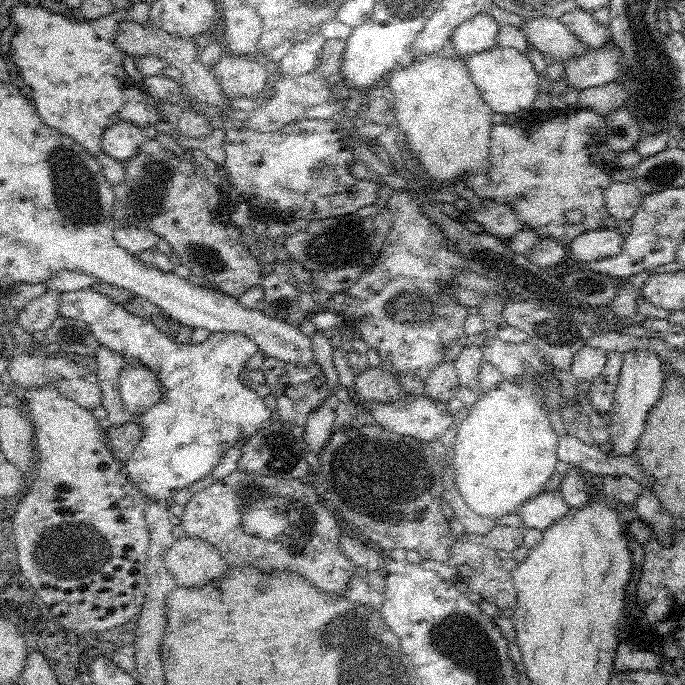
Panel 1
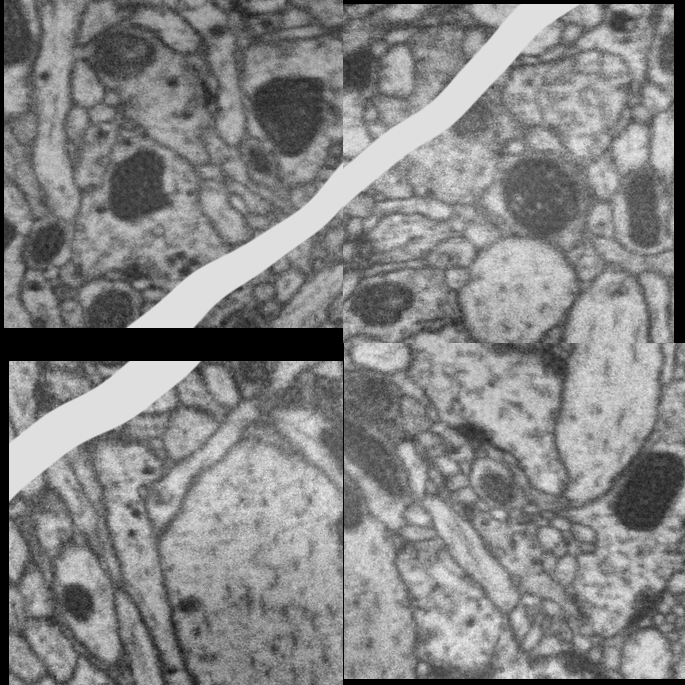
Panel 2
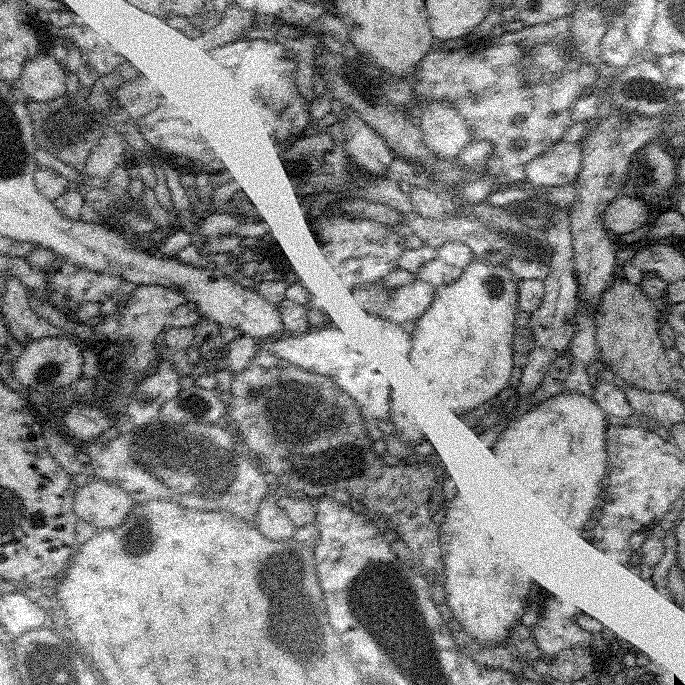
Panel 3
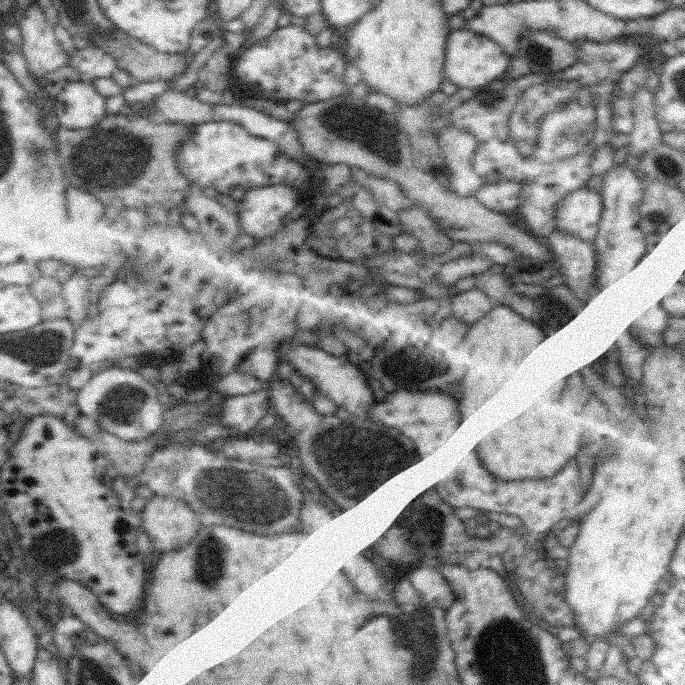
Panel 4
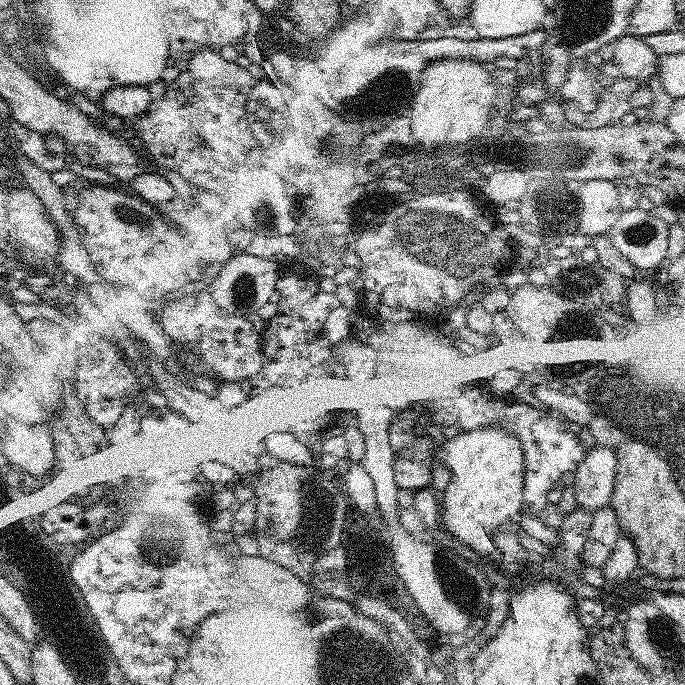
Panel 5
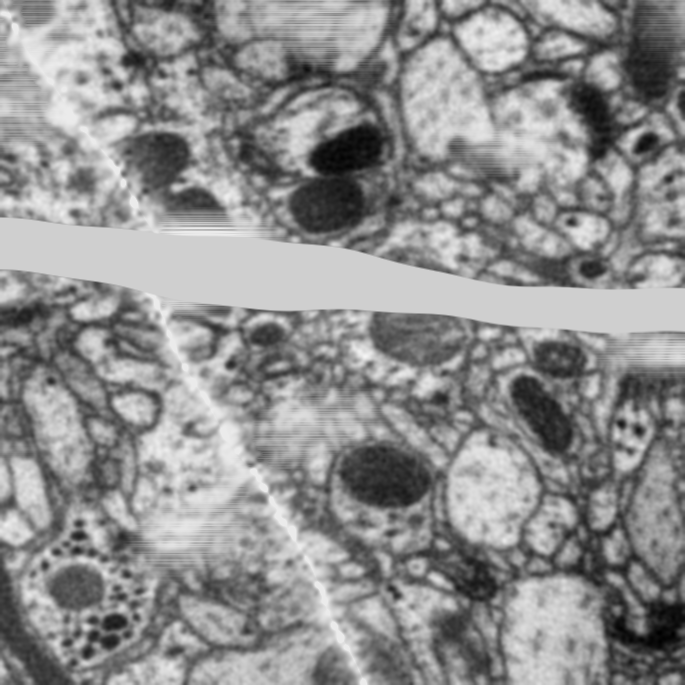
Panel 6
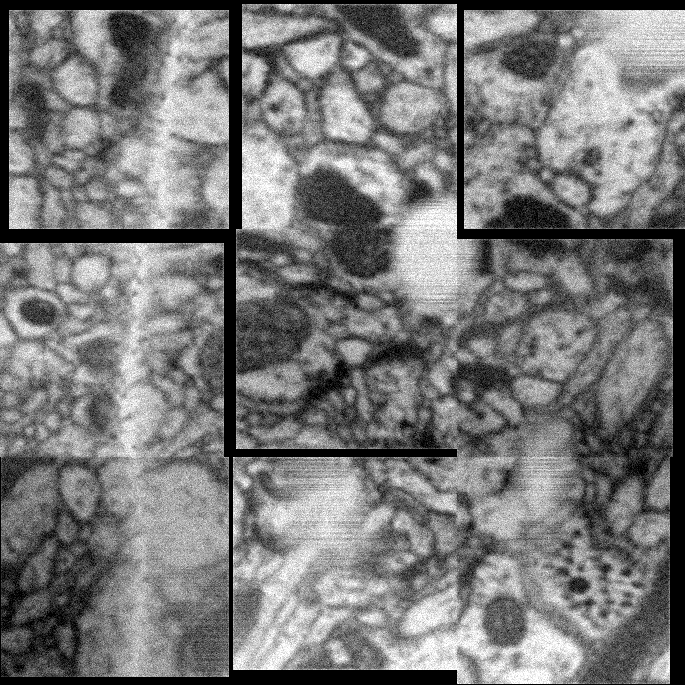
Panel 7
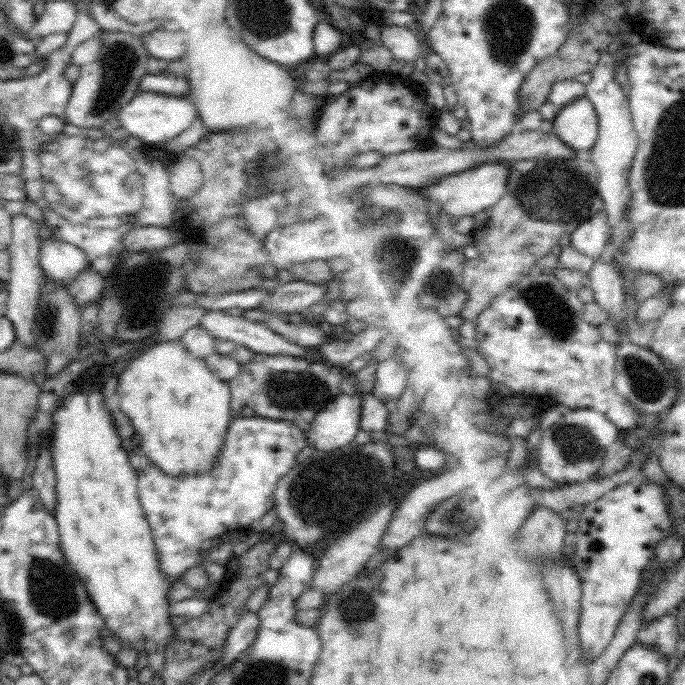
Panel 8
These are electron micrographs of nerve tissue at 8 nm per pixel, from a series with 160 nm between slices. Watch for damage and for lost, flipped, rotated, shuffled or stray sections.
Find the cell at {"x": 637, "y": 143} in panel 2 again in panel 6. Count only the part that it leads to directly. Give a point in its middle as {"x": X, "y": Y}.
{"x": 586, "y": 231}

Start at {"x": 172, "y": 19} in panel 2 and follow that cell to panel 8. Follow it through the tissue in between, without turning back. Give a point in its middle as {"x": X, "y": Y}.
{"x": 465, "y": 193}

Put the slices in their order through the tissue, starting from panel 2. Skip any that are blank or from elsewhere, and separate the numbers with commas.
2, 8, 4, 3, 1, 6, 7, 5

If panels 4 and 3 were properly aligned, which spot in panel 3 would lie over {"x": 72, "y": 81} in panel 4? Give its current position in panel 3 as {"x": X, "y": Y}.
{"x": 29, "y": 36}

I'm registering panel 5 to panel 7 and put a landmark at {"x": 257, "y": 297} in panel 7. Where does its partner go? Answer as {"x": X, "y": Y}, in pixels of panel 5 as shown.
{"x": 437, "y": 198}

